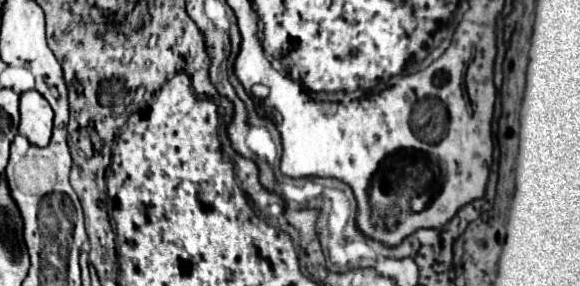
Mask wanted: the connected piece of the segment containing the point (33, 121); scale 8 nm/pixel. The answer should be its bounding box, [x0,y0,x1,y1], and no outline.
[19,89,53,147]

